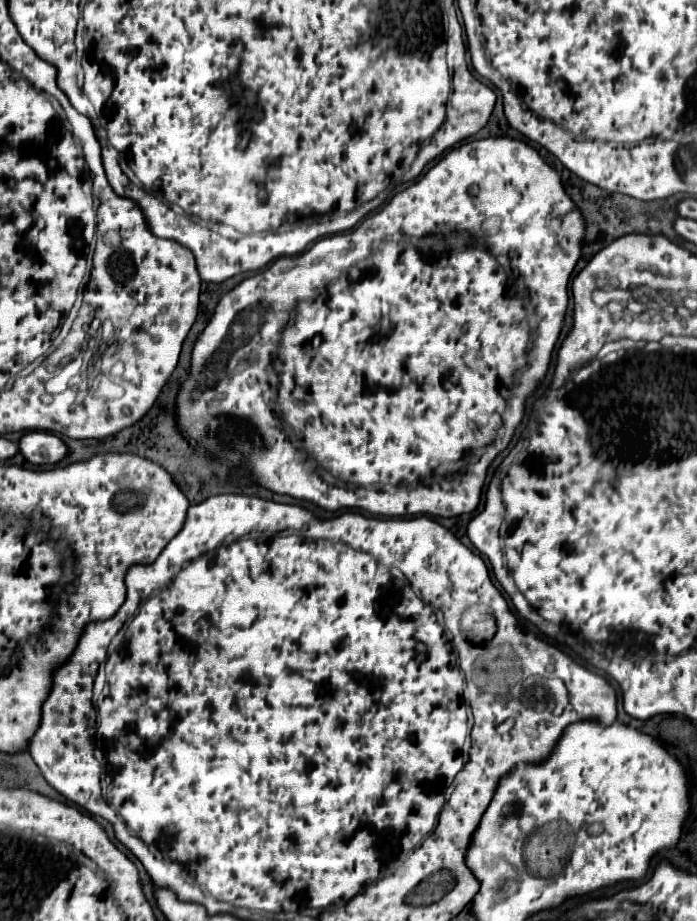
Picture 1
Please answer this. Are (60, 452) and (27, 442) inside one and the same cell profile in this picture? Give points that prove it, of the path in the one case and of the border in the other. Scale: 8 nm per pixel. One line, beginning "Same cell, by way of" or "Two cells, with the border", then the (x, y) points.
Same cell, by way of (39, 440)

